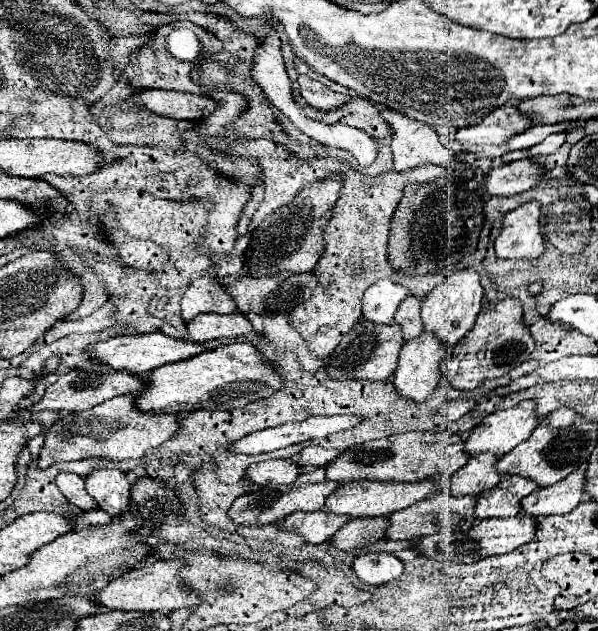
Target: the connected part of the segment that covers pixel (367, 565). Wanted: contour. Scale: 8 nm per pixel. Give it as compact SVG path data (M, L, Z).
M365 553L353 561L353 571L367 585L387 585L403 575L403 563L389 553Z

